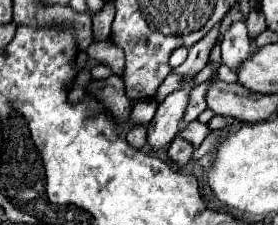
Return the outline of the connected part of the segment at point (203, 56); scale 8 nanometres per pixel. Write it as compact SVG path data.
M218 27L209 31L198 43L194 43L188 49L189 53L184 63L172 69L172 73L176 73L176 75L186 75L188 73L196 75L202 71L202 67L209 61L210 49L214 47L216 39L218 39Z

